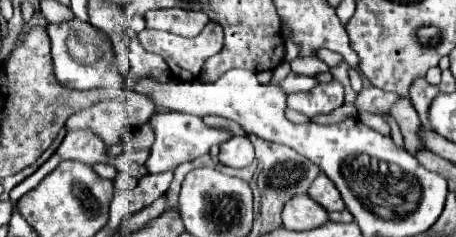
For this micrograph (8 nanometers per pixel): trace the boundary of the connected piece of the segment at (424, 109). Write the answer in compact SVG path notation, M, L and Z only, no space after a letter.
M416 79L416 81L412 83L410 95L408 95L410 101L412 101L412 105L414 105L414 109L416 109L418 115L420 115L422 125L428 127L428 129L432 129L430 123L428 123L428 107L430 107L430 103L432 103L432 99L434 99L436 95L438 95L438 87L436 87L436 85L428 85L426 79Z

